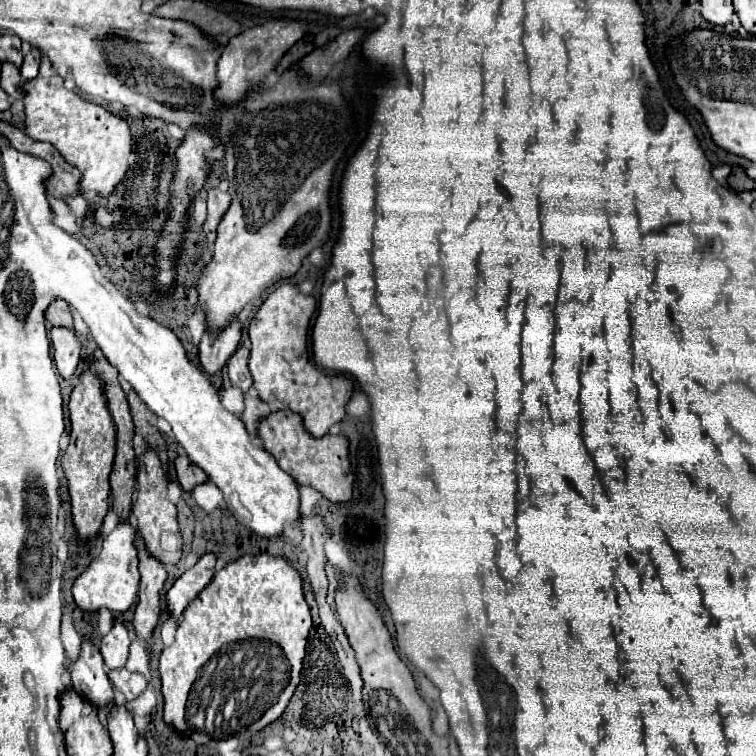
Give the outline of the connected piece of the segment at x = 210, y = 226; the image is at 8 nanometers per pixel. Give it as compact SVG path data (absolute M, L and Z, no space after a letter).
M218 188L208 190L208 218L202 226L208 242L216 240L216 226L220 224L220 220L226 214L228 206L230 206L230 194L228 192L222 192Z

